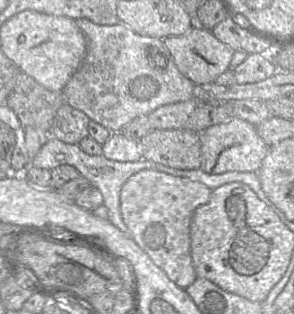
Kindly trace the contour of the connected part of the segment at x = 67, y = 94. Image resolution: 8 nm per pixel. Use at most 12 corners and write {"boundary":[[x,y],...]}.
{"boundary":[[75,22],[65,103],[111,132],[196,99],[163,39]]}

